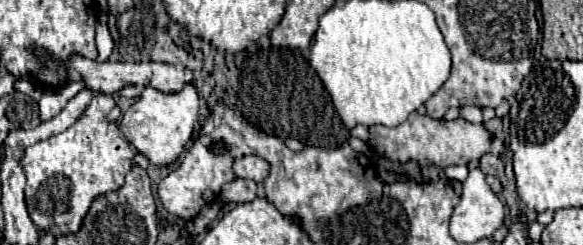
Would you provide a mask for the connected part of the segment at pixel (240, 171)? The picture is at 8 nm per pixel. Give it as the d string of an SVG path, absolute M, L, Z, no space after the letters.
M248 155L242 157L234 163L234 173L242 179L254 179L256 183L262 183L268 177L270 165L266 159L258 157L258 155Z

